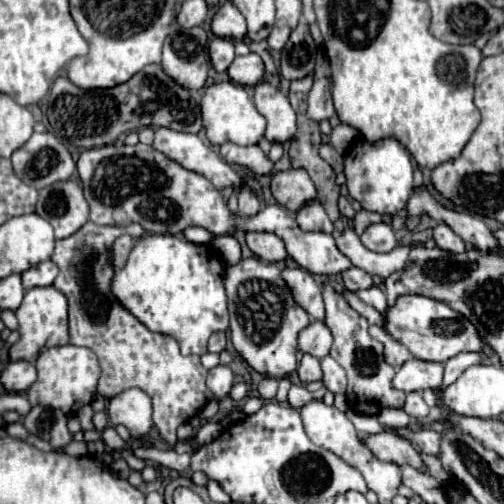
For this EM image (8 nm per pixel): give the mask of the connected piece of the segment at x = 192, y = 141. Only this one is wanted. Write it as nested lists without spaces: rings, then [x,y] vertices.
[[[156,128],[154,148],[166,154],[170,160],[178,162],[182,168],[202,174],[218,190],[244,186],[242,176],[228,162],[224,162],[210,146],[206,146],[196,134]]]

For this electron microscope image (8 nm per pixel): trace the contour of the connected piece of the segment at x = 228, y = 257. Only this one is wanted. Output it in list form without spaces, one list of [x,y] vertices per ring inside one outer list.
[[[232,234],[214,236],[210,244],[222,253],[226,263],[230,266],[242,259],[241,245]]]

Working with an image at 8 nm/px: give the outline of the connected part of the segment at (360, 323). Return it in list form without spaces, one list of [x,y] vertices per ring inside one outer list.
[[[322,282],[322,296],[326,302],[326,326],[332,330],[334,344],[330,350],[330,356],[346,370],[348,374],[348,406],[360,414],[378,414],[380,410],[394,406],[402,408],[404,406],[406,394],[398,392],[392,388],[392,379],[396,370],[384,362],[382,354],[382,342],[370,336],[368,332],[368,320],[358,314],[342,294],[334,290],[330,282]]]

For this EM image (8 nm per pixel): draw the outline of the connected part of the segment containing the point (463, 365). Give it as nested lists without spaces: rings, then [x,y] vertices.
[[[460,354],[460,356],[454,356],[452,360],[448,360],[446,364],[444,364],[444,386],[448,386],[448,384],[452,384],[454,380],[458,380],[460,378],[460,374],[468,368],[468,366],[472,366],[472,364],[482,364],[484,362],[484,354]]]

